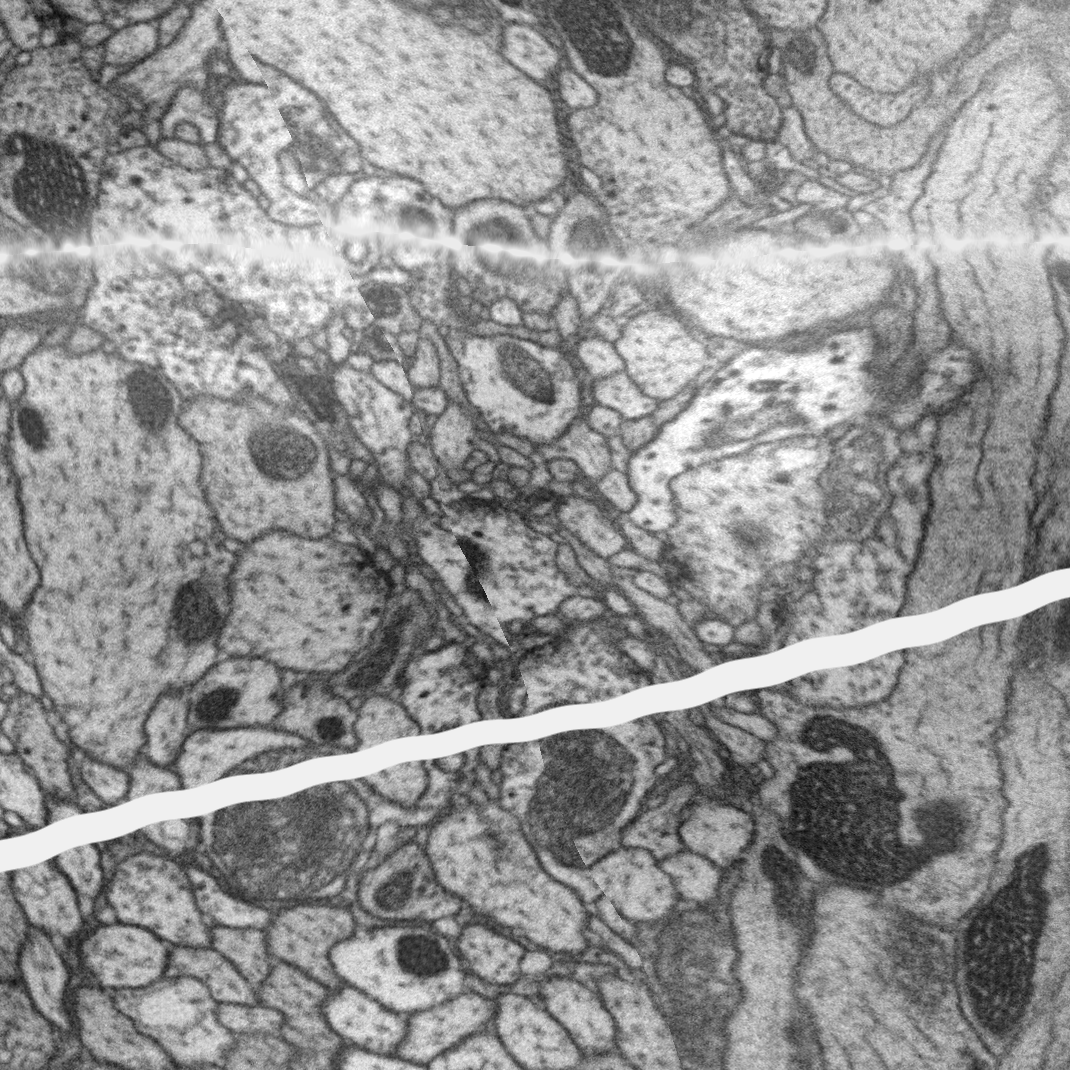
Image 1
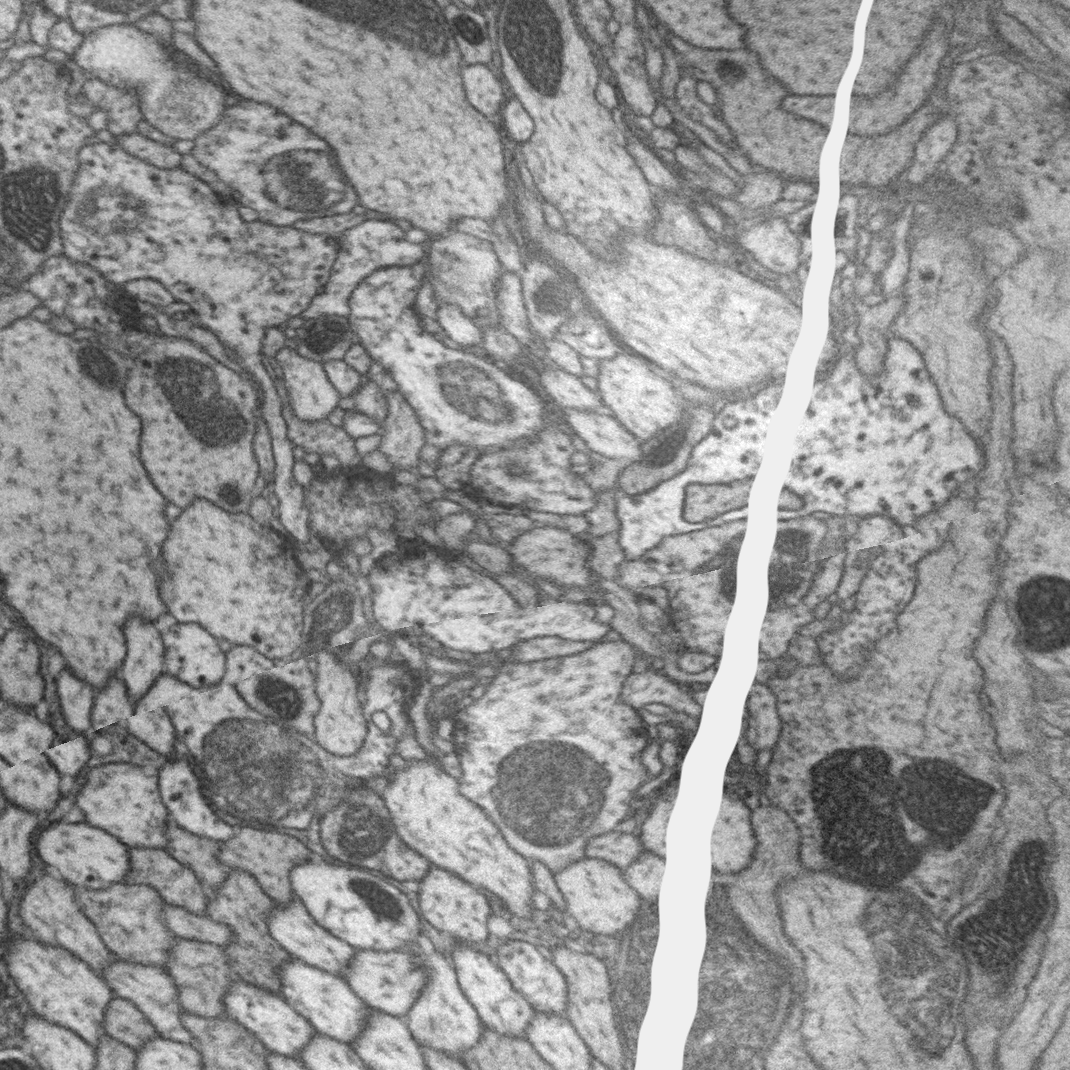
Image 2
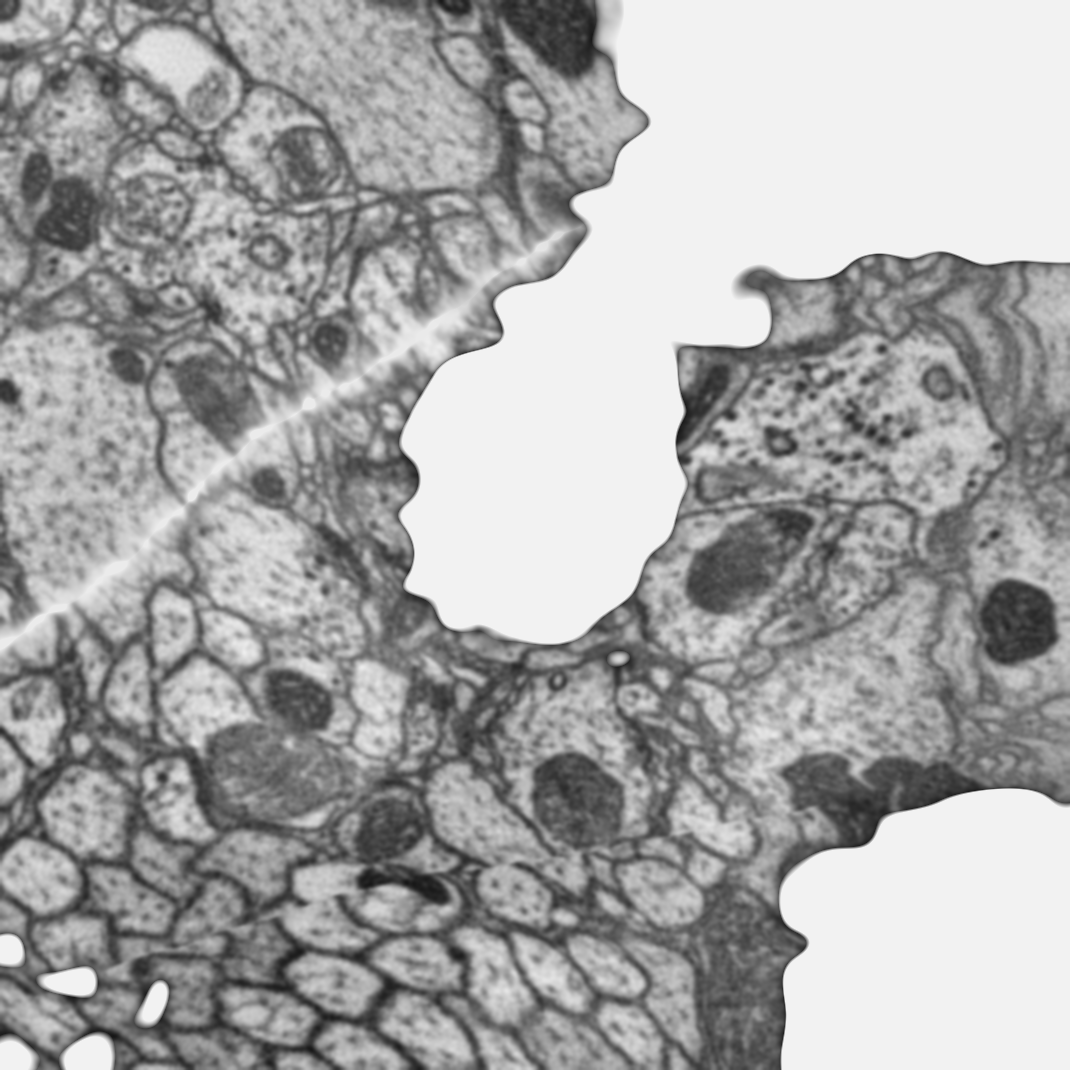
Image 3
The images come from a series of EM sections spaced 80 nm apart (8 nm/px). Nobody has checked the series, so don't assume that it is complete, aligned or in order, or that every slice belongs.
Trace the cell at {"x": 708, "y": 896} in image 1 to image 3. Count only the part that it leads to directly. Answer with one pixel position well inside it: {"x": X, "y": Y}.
{"x": 704, "y": 868}

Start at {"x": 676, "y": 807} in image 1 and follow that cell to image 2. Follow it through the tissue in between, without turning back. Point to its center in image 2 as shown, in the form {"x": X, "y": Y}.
{"x": 621, "y": 849}

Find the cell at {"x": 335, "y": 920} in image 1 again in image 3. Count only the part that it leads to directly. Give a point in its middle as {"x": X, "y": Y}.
{"x": 264, "y": 861}

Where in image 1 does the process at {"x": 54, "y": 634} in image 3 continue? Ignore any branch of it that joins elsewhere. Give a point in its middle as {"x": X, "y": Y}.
{"x": 27, "y": 726}

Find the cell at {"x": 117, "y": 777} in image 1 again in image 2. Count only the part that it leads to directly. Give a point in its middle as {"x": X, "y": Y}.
{"x": 76, "y": 698}

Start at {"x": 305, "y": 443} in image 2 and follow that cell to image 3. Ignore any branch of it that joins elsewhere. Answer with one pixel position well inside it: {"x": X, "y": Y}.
{"x": 355, "y": 426}

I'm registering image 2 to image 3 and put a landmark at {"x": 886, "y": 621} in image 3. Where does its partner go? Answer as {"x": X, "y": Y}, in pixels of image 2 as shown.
{"x": 927, "y": 616}

